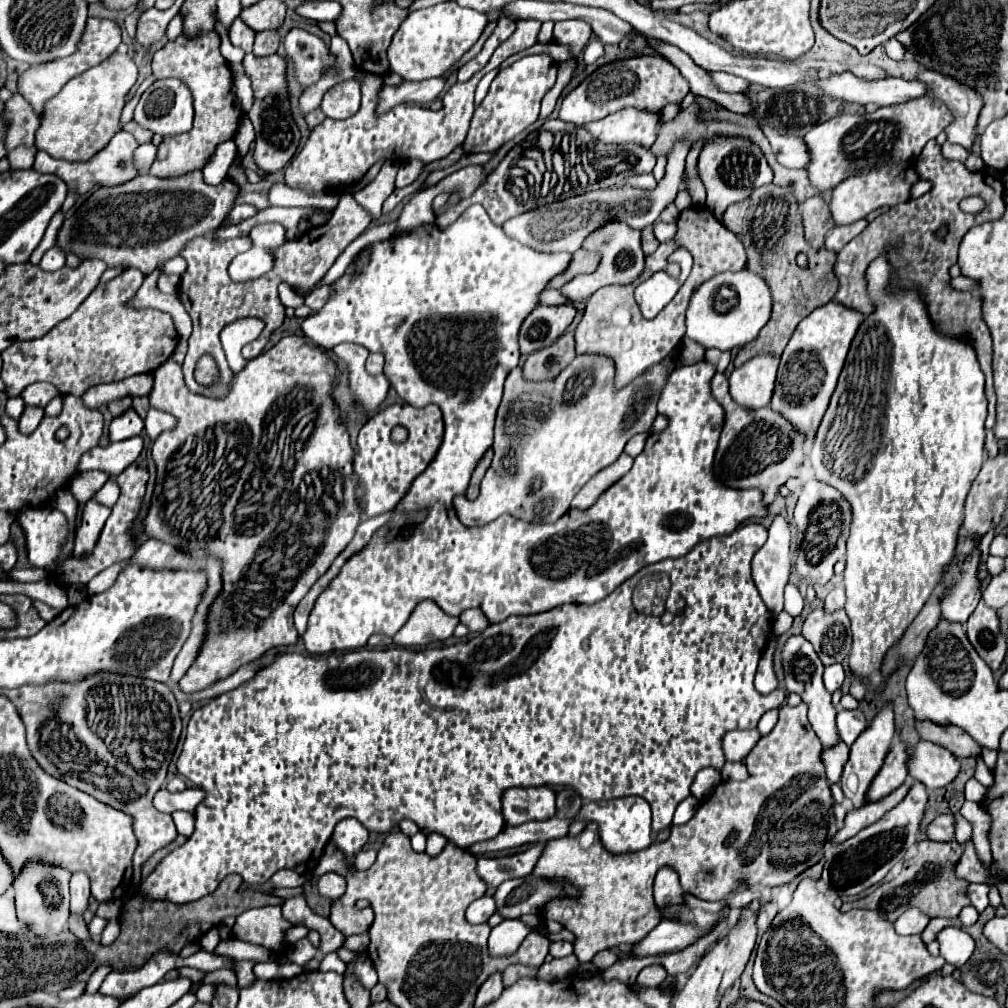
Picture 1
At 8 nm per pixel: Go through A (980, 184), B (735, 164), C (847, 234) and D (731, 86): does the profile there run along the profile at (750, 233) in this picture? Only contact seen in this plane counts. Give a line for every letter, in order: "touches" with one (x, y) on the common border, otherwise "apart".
A: touches (835, 275)
B: touches (744, 200)
C: touches (830, 249)
D: apart

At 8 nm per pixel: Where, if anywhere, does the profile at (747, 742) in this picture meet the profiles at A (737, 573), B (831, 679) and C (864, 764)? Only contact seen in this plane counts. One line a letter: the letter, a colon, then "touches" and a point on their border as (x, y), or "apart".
A: touches (726, 733)
B: apart
C: apart

